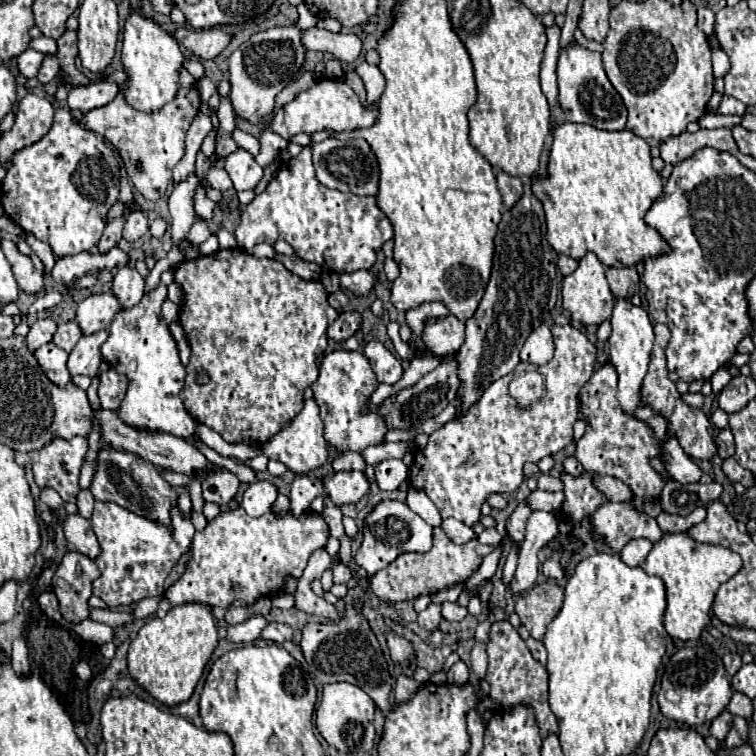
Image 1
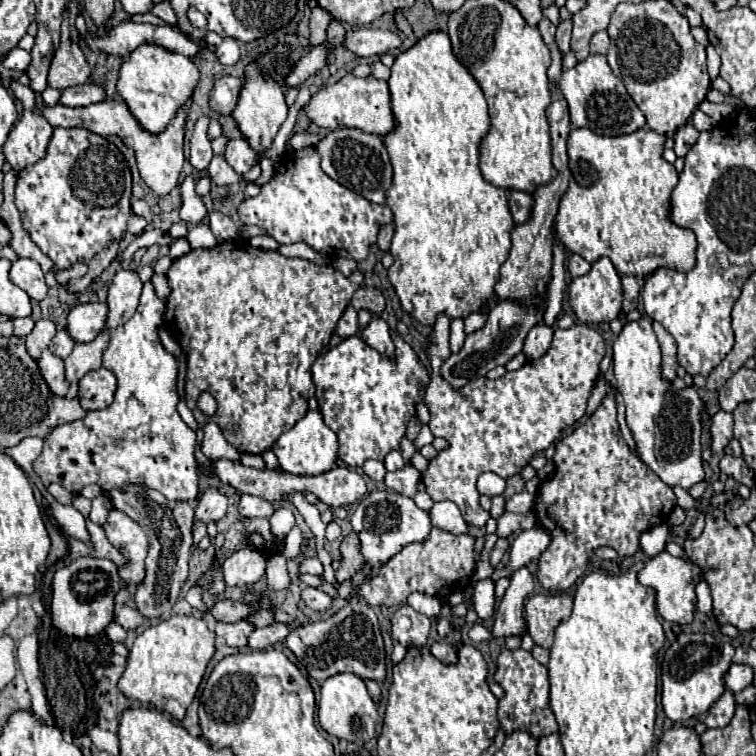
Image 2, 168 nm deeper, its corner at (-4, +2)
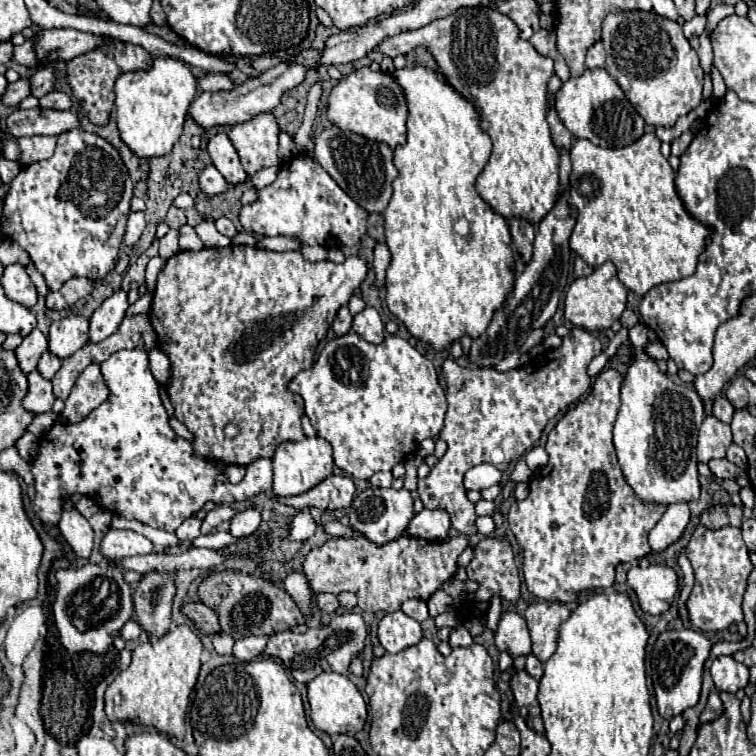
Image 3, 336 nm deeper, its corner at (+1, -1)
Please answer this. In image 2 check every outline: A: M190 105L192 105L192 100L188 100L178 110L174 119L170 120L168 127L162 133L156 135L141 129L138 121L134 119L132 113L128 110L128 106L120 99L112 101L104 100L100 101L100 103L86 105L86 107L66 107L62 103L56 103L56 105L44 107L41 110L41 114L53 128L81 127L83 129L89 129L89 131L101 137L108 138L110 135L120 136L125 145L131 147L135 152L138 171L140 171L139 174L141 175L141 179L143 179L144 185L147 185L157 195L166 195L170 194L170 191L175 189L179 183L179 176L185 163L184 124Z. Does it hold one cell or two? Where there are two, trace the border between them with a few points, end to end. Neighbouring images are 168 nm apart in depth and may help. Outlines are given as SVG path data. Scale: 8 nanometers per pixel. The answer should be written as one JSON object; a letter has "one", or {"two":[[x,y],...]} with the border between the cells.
{"A":"one"}

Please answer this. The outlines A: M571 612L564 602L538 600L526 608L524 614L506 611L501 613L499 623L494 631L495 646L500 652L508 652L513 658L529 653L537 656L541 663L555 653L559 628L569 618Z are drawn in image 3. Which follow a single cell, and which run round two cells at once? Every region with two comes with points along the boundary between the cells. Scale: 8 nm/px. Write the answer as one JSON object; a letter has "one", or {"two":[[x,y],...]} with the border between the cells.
{"A":{"two":[[523,614],[529,632],[532,652]]}}

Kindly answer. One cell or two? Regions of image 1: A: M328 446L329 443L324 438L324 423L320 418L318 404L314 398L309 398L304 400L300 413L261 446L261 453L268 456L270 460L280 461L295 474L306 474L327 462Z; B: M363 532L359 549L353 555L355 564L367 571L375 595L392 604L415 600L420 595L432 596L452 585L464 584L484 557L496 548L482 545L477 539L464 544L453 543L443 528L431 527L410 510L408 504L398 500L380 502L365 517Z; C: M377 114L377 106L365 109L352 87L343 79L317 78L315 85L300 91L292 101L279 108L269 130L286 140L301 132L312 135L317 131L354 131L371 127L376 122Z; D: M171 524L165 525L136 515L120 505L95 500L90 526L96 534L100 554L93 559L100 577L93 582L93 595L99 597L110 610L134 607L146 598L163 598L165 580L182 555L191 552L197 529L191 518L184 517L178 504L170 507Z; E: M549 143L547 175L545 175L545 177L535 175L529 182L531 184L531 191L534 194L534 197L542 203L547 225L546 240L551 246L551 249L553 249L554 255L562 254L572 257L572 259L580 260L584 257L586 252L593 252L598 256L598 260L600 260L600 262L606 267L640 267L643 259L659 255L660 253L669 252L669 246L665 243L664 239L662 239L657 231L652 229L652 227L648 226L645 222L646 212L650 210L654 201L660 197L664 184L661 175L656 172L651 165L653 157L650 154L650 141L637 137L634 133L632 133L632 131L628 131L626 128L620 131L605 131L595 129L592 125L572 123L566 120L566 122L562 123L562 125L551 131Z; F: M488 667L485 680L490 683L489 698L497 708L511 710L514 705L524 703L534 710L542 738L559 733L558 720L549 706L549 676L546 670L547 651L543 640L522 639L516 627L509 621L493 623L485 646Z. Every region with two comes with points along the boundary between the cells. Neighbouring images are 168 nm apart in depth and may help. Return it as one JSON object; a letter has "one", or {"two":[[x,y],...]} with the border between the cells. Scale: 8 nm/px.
{"A":"one","B":{"two":[[433,528],[432,545],[428,550],[425,552],[402,552],[370,578]]},"C":"one","D":"one","E":"one","F":{"two":[[525,640],[524,642],[529,652],[544,666]]}}

